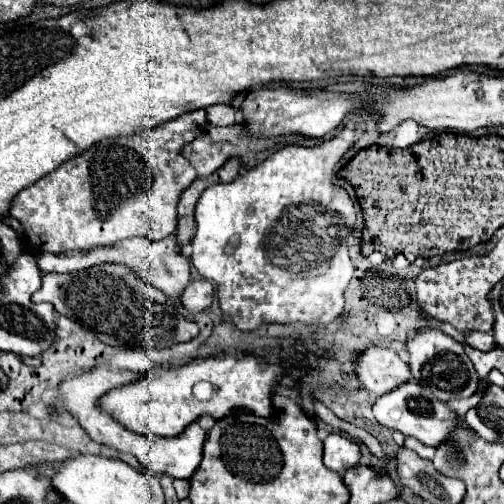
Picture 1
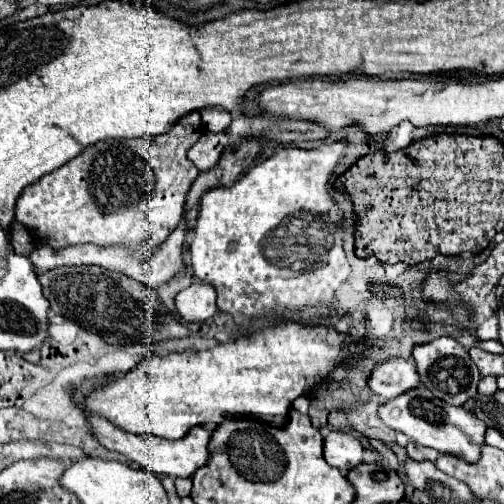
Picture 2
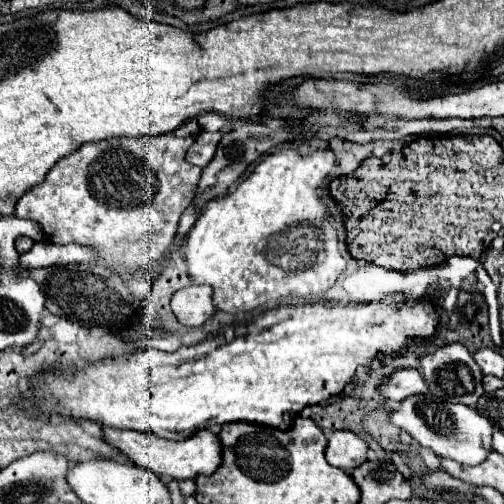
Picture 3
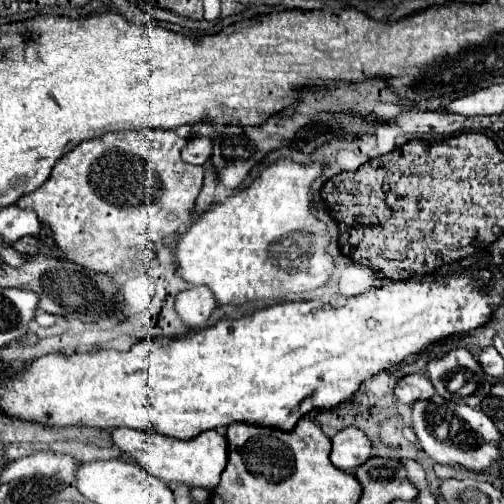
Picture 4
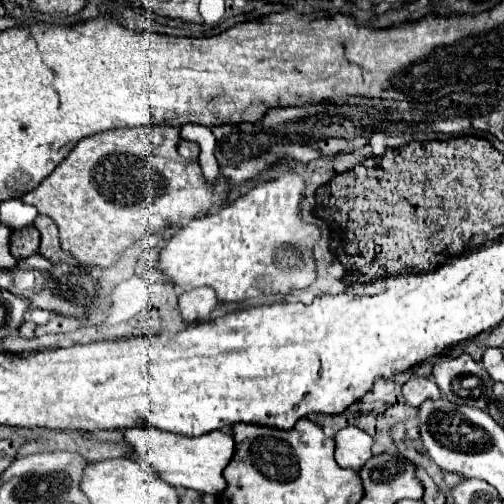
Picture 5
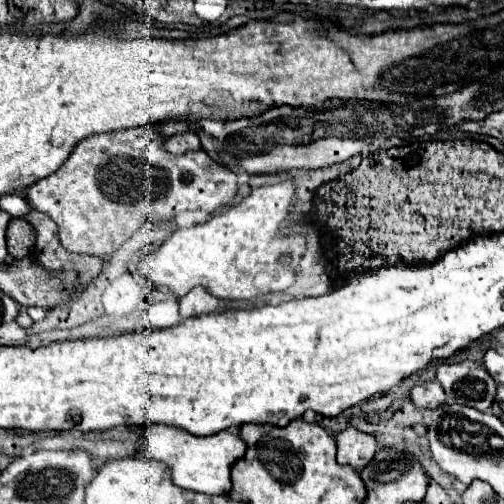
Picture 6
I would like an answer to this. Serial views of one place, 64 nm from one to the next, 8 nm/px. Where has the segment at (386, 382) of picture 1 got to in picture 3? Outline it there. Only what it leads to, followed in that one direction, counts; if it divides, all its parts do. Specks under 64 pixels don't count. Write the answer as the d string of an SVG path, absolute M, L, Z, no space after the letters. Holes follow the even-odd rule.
M398 368L390 376L384 376L376 390L388 400L400 402L416 392L428 392L428 386L416 368Z

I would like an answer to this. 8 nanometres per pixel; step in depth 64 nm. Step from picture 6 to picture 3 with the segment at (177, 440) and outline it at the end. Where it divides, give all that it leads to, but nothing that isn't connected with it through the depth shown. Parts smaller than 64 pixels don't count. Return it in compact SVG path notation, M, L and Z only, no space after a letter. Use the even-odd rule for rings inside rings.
M102 426L104 440L126 454L134 464L144 466L146 470L154 472L162 480L188 480L196 474L212 474L220 464L220 444L216 434L210 430L198 430L188 440L162 440L154 434L132 434L130 430L116 430L112 426Z

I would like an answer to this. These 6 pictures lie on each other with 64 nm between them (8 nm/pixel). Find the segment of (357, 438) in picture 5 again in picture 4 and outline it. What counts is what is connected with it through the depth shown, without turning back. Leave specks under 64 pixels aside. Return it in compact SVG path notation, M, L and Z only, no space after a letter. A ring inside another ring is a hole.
M344 428L332 438L330 462L340 470L352 470L370 458L370 440L358 428Z

